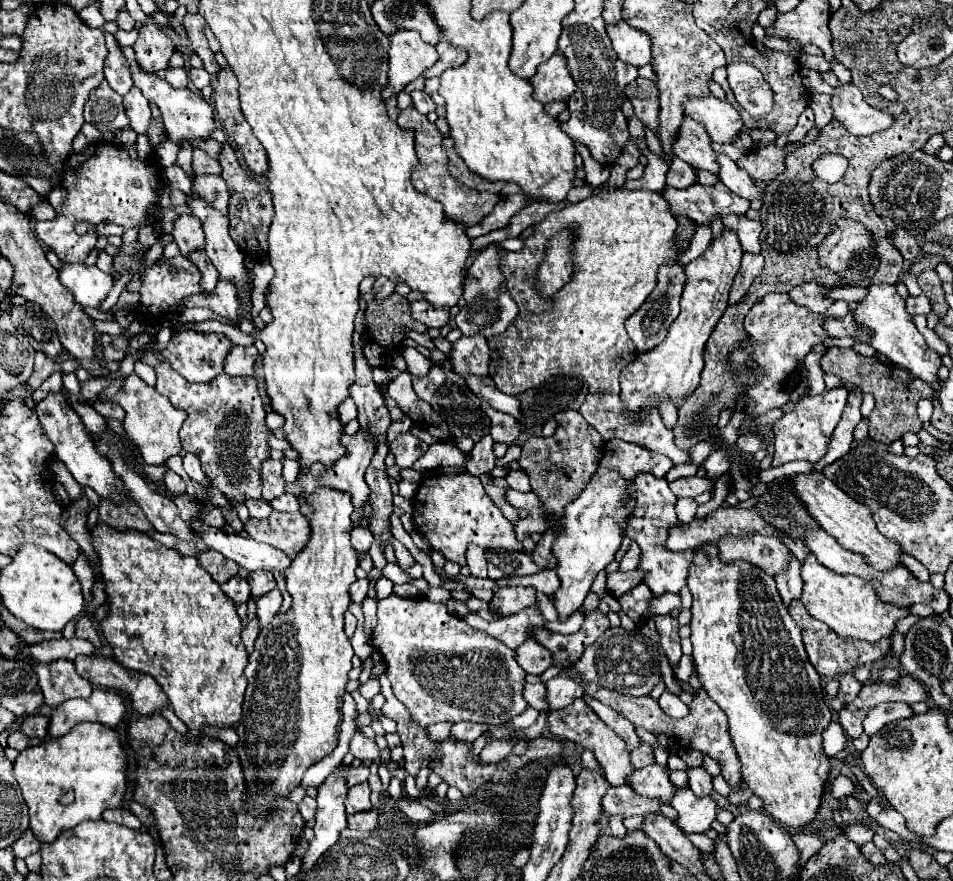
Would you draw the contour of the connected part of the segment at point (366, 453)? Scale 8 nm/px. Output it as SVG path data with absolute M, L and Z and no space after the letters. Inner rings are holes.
M358 428L358 432L356 432L354 436L344 434L344 436L340 438L340 442L342 442L342 446L346 446L346 454L344 454L332 468L322 470L322 468L324 468L322 464L312 466L308 474L298 476L296 482L288 484L288 486L286 486L286 492L294 494L294 496L298 496L298 498L300 498L302 492L314 492L316 486L330 486L330 488L336 488L336 490L342 490L342 492L350 492L350 494L352 494L352 502L354 502L352 522L356 524L356 520L358 520L358 516L360 516L360 508L366 504L368 494L370 494L370 490L368 490L366 482L364 482L364 472L366 472L366 468L368 468L368 464L370 464L370 460L372 460L372 456L374 456L376 444L374 444L374 434L370 432L370 428Z

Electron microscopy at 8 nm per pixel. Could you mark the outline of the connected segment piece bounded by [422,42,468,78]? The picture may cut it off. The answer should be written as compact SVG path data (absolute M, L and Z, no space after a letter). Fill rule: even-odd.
M440 42L440 44L436 46L436 50L438 50L438 54L440 54L440 60L422 74L424 78L442 76L442 72L446 72L448 68L458 68L458 66L462 66L462 64L466 62L466 58L468 58L468 54L466 54L464 48L452 46L452 44L448 44L448 42Z

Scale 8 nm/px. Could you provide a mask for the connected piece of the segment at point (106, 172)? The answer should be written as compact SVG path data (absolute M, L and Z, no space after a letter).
M96 142L84 148L82 152L70 154L64 166L64 180L62 186L68 192L68 200L56 208L58 218L50 222L36 222L34 230L36 236L52 248L62 262L84 262L88 250L92 248L92 238L80 236L74 232L74 222L86 220L90 224L98 222L114 222L122 224L124 228L132 228L146 220L150 208L158 202L158 168L152 162L132 160L126 150L118 148L110 142Z

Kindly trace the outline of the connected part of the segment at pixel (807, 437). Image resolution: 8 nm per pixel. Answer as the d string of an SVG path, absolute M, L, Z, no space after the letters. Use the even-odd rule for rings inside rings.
M826 390L820 396L802 398L790 414L784 414L772 426L774 434L776 434L772 466L780 466L780 464L786 464L792 460L808 460L808 462L822 460L822 456L826 456L830 436L842 416L844 406L846 406L846 390Z

